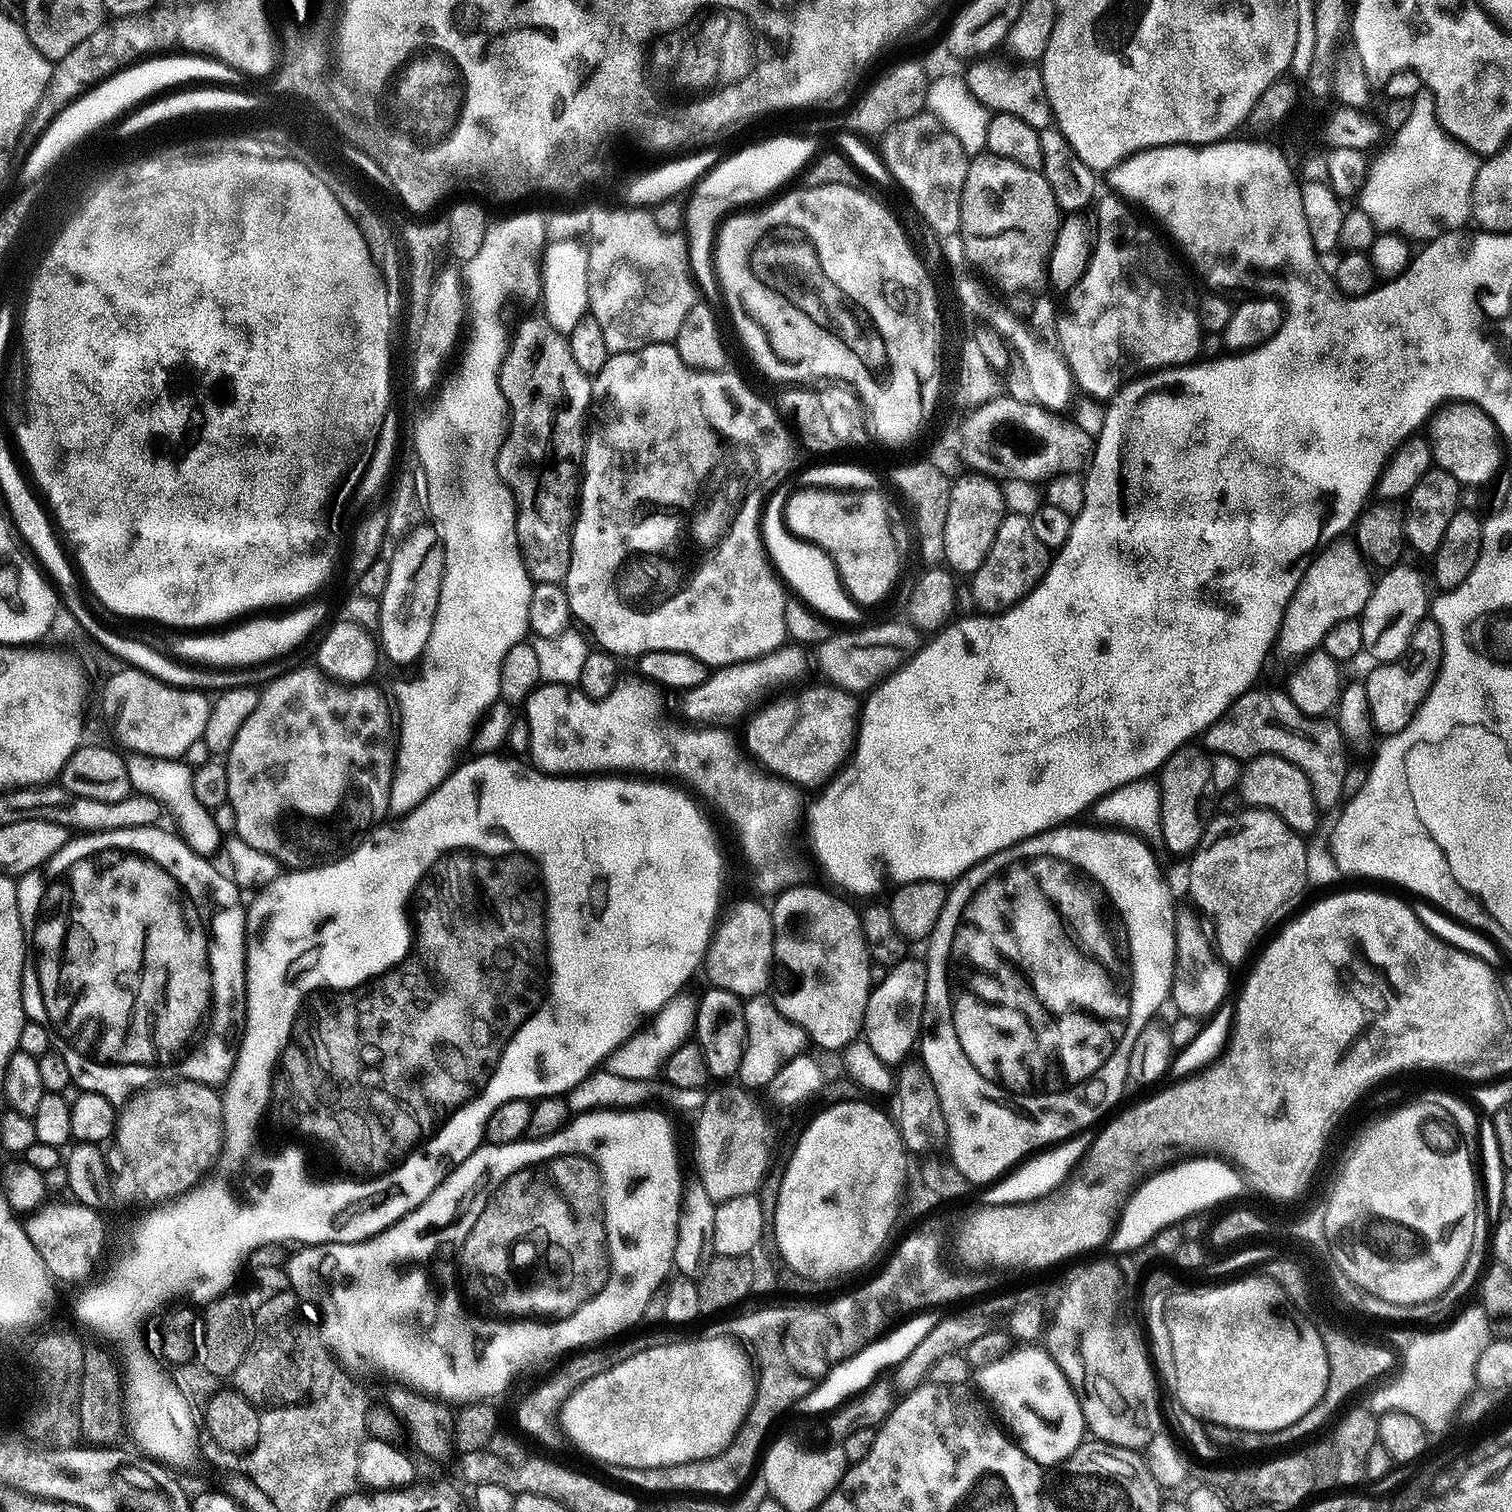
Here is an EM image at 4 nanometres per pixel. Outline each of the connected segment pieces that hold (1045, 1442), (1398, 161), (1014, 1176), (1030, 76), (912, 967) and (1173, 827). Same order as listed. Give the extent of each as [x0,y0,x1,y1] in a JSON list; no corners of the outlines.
[[975,1347,1086,1466],[1358,88,1481,242],[979,1129,1095,1207],[963,58,1053,130],[862,958,928,1066],[1158,750,1216,856]]

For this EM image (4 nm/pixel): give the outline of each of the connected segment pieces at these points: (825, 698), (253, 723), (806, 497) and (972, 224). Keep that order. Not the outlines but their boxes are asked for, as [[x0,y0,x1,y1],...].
[[744,682,857,786],[226,667,390,870],[782,486,902,606],[958,154,1062,294]]

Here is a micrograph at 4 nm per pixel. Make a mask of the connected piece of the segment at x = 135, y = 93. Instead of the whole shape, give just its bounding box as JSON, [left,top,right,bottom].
[19,53,243,184]

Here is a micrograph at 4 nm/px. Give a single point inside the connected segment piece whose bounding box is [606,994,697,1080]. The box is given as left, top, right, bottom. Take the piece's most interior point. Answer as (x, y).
(642, 1057)

